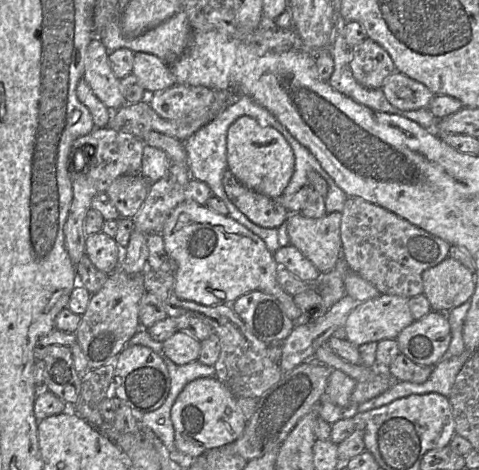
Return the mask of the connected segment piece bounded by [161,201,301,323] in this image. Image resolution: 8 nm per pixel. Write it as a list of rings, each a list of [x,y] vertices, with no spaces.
[[[185,201],[171,212],[164,223],[161,235],[165,251],[177,266],[174,273],[174,290],[179,299],[209,307],[231,306],[241,296],[260,291],[275,297],[283,306],[286,315],[296,323],[299,321],[301,311],[295,304],[293,296],[286,293],[277,281],[280,266],[275,261],[273,253],[268,250],[260,237],[231,217],[220,215],[194,201]]]

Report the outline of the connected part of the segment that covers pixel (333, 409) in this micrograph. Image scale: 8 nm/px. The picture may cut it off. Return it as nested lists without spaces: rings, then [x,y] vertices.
[[[332,370],[319,404],[319,416],[334,424],[352,412],[351,395],[357,381],[339,370]]]

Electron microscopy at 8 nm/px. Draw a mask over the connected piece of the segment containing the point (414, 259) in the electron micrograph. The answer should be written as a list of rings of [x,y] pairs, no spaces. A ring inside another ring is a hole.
[[[348,197],[341,212],[342,259],[347,269],[371,283],[380,294],[411,298],[423,294],[422,273],[449,257],[450,244],[394,213],[359,197]]]

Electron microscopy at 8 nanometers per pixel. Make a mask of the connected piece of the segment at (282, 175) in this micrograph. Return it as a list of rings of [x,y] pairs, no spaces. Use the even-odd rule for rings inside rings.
[[[248,115],[238,117],[227,135],[227,163],[233,176],[245,187],[269,198],[281,197],[295,168],[291,146],[275,128],[263,125]]]

